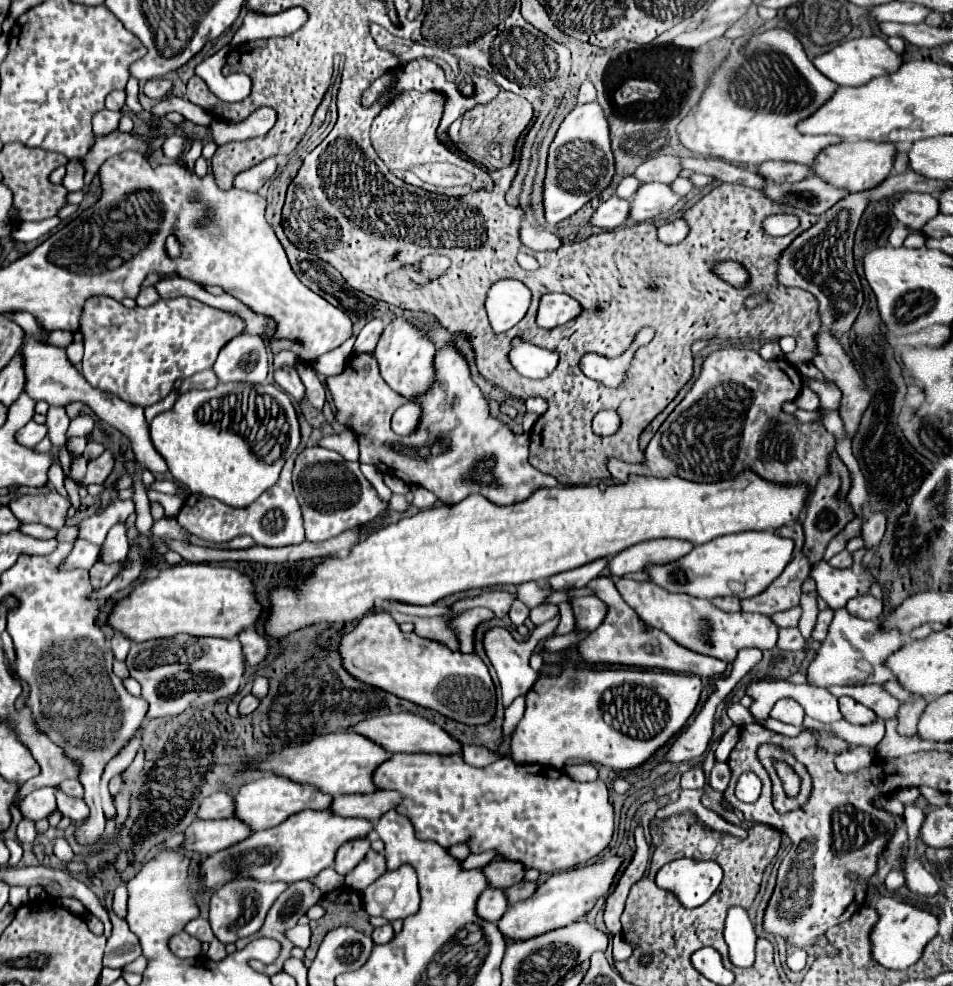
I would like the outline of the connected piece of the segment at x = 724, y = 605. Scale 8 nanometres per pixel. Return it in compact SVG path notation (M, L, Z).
M728 596L728 598L716 598L716 600L712 600L720 610L724 610L724 612L740 612L742 608L740 608L740 600L736 600L734 596Z

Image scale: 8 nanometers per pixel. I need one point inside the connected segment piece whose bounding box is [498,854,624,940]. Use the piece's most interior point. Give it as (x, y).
(565, 897)

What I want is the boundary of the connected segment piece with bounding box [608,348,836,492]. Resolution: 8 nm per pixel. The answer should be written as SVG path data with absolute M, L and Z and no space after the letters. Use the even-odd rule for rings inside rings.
M722 348L712 352L704 364L690 394L678 404L678 408L666 418L666 424L658 428L646 448L646 464L626 464L610 460L608 470L614 481L624 482L628 476L680 476L692 482L720 482L732 480L744 470L756 472L762 480L774 484L806 484L812 492L820 476L828 471L830 454L836 450L836 436L820 424L802 424L794 416L782 412L784 402L796 400L800 394L800 376L796 366L786 358L762 360L756 352L744 348Z

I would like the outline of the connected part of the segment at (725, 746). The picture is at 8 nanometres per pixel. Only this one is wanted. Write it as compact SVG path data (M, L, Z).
M732 726L732 728L724 734L724 738L720 740L720 744L718 744L716 752L714 752L716 762L726 762L726 760L728 760L730 752L734 750L734 746L736 746L736 742L738 742L738 732L740 732L740 728L738 728L738 726Z

